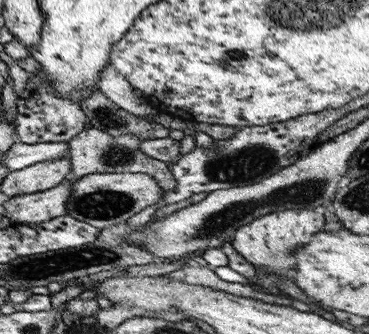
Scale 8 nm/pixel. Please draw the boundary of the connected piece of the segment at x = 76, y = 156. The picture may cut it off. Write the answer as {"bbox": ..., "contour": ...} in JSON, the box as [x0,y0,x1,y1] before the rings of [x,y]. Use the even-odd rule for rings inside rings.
{"bbox":[66,128,176,191],"contour":[[[87,128],[80,131],[66,141],[68,144],[68,161],[71,164],[69,177],[71,179],[80,179],[80,177],[88,176],[94,173],[146,173],[152,176],[158,186],[163,191],[170,191],[176,187],[176,180],[171,175],[169,167],[162,161],[146,157],[144,153],[140,153],[140,139],[134,137],[132,133],[128,135],[118,135],[118,137],[110,137],[104,131],[98,129]]]}

